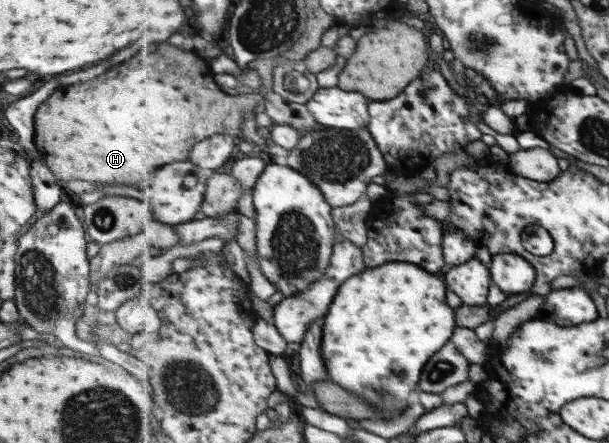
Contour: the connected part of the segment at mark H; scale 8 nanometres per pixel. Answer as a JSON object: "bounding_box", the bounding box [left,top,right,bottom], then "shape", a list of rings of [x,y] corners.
{"bounding_box":[32,45,262,184],"shape":[[[165,45],[165,49],[161,49],[161,53],[153,53],[153,57],[149,57],[149,53],[141,53],[141,57],[113,65],[91,81],[59,87],[33,115],[35,135],[32,140],[35,149],[57,182],[81,179],[94,184],[135,183],[135,179],[143,177],[143,173],[149,173],[151,177],[151,173],[163,165],[187,161],[193,146],[219,133],[241,134],[241,125],[245,121],[243,115],[247,111],[255,114],[262,110],[261,92],[229,95],[221,89],[221,85],[217,85],[217,73],[211,68],[201,54]]]}

